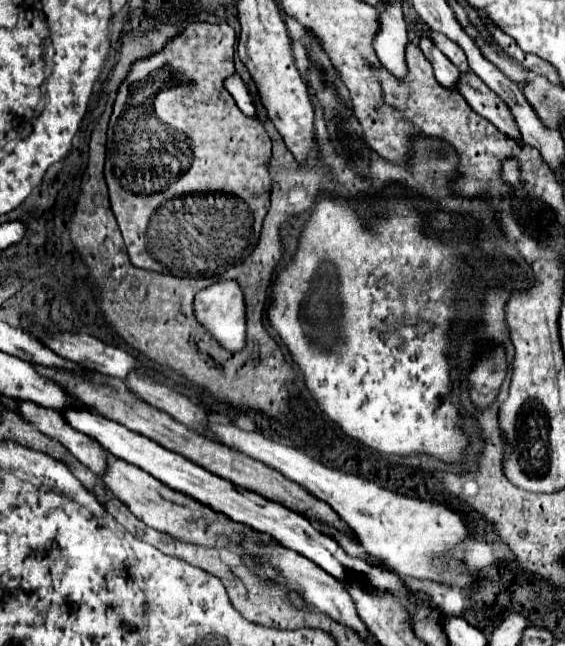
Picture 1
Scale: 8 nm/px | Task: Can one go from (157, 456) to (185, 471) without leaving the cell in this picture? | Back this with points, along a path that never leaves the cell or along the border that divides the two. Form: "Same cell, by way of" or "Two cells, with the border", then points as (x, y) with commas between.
Same cell, by way of (165, 470), (184, 474)

